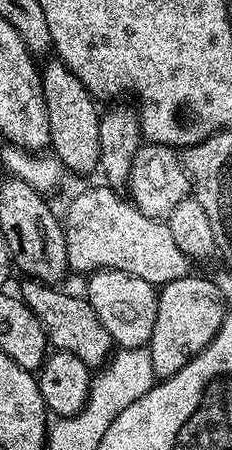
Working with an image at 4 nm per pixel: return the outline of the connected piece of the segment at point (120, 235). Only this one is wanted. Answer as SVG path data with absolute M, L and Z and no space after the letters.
M100 184L81 191L72 200L63 222L68 267L86 272L120 270L156 288L188 277L192 263L185 252L177 248L177 240L173 240L166 221L145 216L121 195L108 185Z

